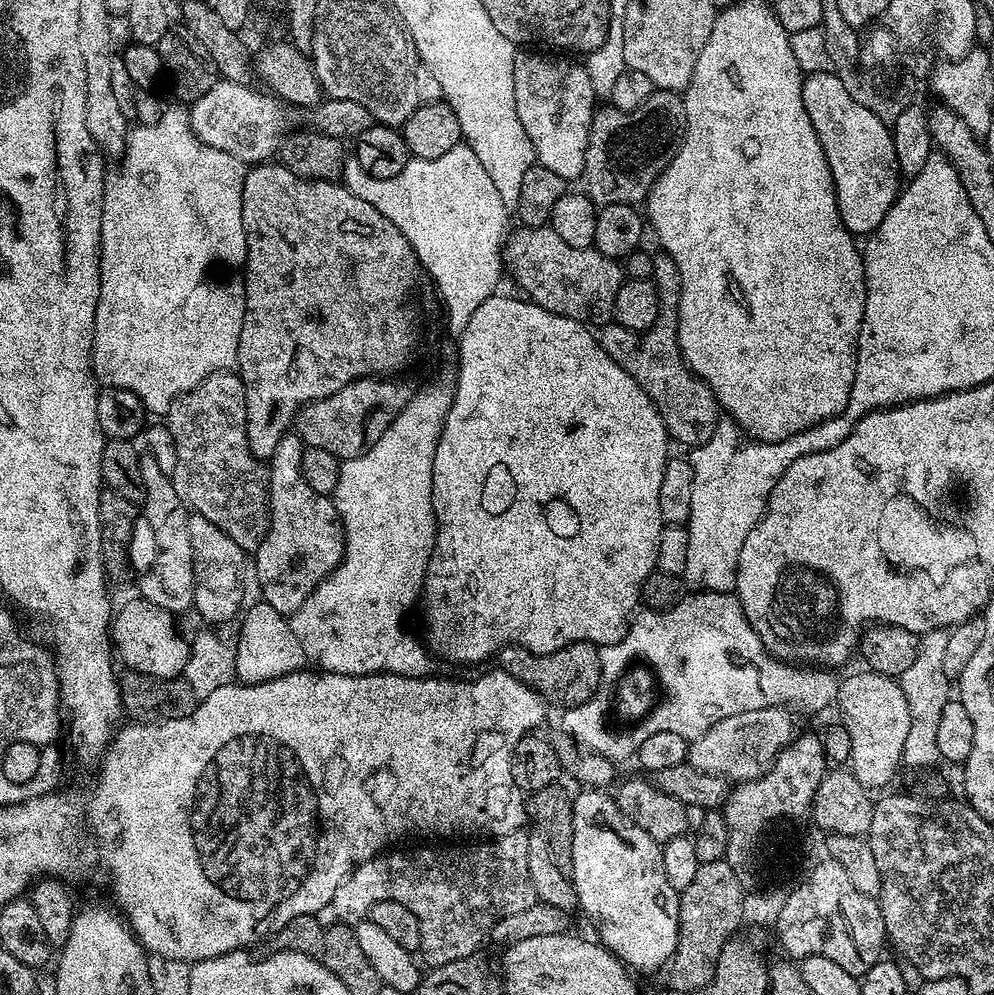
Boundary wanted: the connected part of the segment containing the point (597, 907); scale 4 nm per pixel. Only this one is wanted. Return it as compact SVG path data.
M580 791L584 792L575 793L572 801L574 842L570 869L579 911L592 919L599 943L629 969L656 972L661 967L661 971L676 952L680 929L680 893L666 879L662 846L622 814L607 791Z

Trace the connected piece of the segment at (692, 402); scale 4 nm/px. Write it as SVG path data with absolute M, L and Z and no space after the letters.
M662 250L652 257L654 274L652 280L656 285L656 293L660 299L661 319L645 332L626 330L618 323L609 322L599 329L598 339L602 350L610 354L626 374L630 374L646 390L646 394L654 402L662 422L668 428L669 437L680 444L695 446L704 444L714 434L716 424L722 419L722 409L716 403L716 396L705 380L699 380L684 363L684 355L678 346L676 333L676 311L680 301L680 279L678 266L674 266L674 258L670 258Z

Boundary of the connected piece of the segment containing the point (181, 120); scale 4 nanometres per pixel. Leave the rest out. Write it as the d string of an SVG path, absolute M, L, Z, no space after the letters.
M165 107L162 118L153 124L136 124L129 131L128 144L119 161L120 173L111 177L104 189L104 209L102 210L102 230L100 231L100 297L96 311L96 329L92 343L92 371L101 385L109 388L130 390L140 399L145 409L153 417L167 417L170 406L183 392L212 376L215 372L227 372L236 368L238 358L238 338L242 338L244 321L244 278L240 271L248 263L244 247L244 227L242 226L242 186L246 165L244 161L214 150L196 137L192 129L190 112L187 107Z

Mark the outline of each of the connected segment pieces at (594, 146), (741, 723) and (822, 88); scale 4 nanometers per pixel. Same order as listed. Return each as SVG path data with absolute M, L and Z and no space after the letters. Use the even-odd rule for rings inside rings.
M654 90L638 110L618 110L611 106L597 107L592 114L590 122L590 134L586 146L586 158L584 159L583 183L590 199L598 206L605 204L630 204L640 206L648 199L648 191L654 186L654 182L666 170L666 166L678 154L680 144L684 140L686 130L686 106L684 97L679 92L665 92Z
M784 706L730 714L730 718L714 722L706 734L689 743L686 762L694 766L694 770L702 770L702 774L721 776L729 782L757 780L775 762L776 755L788 747L797 735L796 720L791 714Z
M825 70L804 76L802 102L818 142L826 154L832 181L836 187L836 201L846 230L857 238L867 237L886 218L898 195L898 169L894 142L889 125L880 121L880 112L862 106L850 98L850 90L842 86L835 72Z

